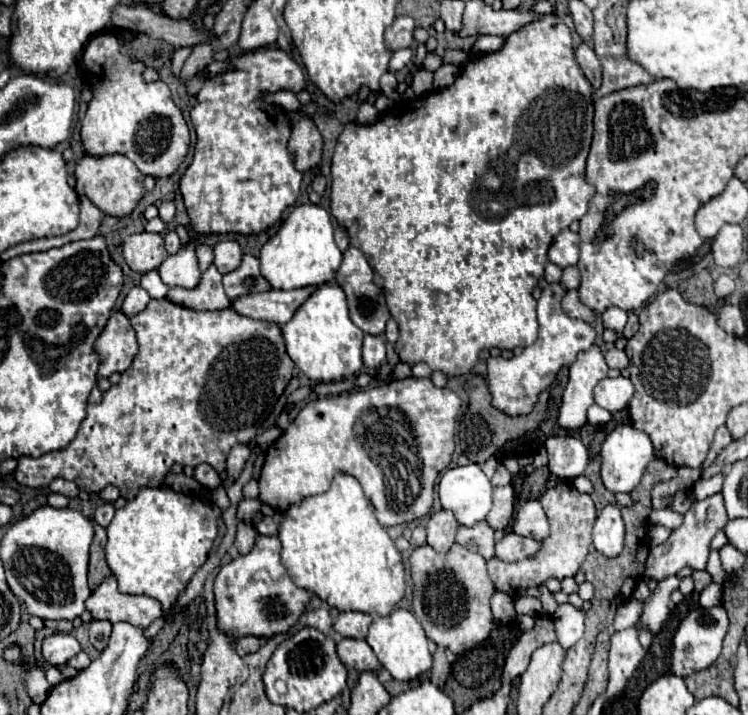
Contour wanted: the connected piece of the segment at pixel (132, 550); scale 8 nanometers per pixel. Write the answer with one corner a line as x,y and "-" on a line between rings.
145,487
135,499
115,511
115,517
107,527
105,559
119,583
119,591
149,595
162,605
162,616
145,629
146,637
155,637
163,627
161,619
166,619
177,595
185,589
193,573
205,563
217,533
217,515
207,501
195,501
167,487

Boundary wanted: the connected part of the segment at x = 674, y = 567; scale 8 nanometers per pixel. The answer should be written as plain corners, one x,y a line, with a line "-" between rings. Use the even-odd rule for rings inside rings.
715,493
703,501
691,503
691,509
683,517
683,525
673,529
669,539
649,551
647,563
645,563
645,577
651,577
655,581
661,581
669,575
676,575
682,568
689,566
693,570
703,571
709,557
709,543
715,537
719,529
723,529
727,523
725,505
721,499
721,493

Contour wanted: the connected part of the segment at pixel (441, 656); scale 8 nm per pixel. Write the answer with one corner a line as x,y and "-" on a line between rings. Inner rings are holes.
437,647
437,651
433,653
433,667
431,667
431,681
437,685
437,687
443,687
447,677
449,677
449,671
451,671
451,663
447,661
445,657
445,649
443,647

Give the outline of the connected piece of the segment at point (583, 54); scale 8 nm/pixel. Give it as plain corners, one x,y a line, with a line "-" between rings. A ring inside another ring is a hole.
581,43
575,51
575,57
577,57
577,63
581,65
585,77
593,85
593,89
597,89
601,85
601,63
599,63
593,47
589,43

